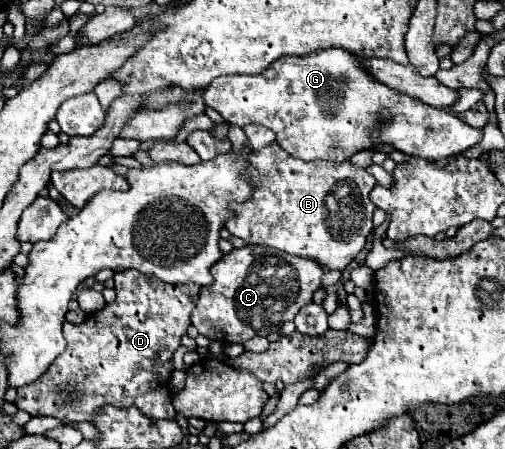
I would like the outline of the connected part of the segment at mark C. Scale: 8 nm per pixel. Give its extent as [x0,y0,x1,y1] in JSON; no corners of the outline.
[191,246,325,344]

